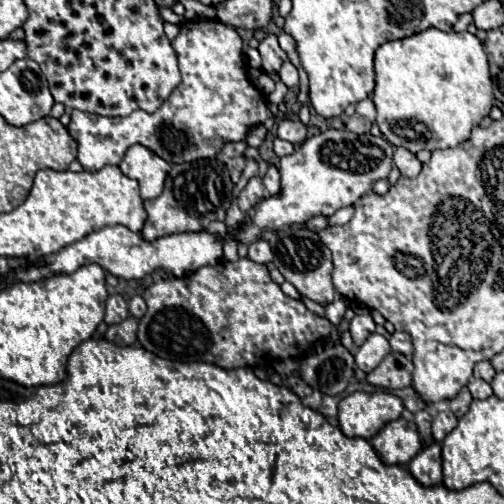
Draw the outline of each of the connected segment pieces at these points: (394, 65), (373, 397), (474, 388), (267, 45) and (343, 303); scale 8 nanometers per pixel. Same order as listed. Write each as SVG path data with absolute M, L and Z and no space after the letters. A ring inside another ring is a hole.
M424 30L410 38L382 44L374 56L376 124L386 140L410 152L452 148L470 138L478 122L494 106L488 58L470 32Z
M378 390L378 392L354 392L340 400L338 422L346 436L358 436L364 440L374 438L380 428L388 422L398 420L404 404L398 396Z
M472 378L468 382L468 390L470 390L470 394L474 398L488 398L488 396L492 396L492 386L488 382L480 380L480 378Z
M268 34L260 46L258 46L258 52L262 56L262 68L264 72L278 72L282 62L288 60L286 52L278 46L278 38L274 34Z
M338 296L334 302L330 302L330 304L326 306L326 318L328 318L332 324L340 324L346 308L348 308L348 300L344 300L342 296Z

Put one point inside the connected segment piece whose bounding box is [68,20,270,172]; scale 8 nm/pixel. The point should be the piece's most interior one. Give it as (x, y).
(214, 104)

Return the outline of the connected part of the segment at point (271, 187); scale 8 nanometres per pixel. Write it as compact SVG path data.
M270 166L262 182L264 182L266 190L270 192L270 196L276 196L276 192L280 192L280 172L278 172L278 168Z

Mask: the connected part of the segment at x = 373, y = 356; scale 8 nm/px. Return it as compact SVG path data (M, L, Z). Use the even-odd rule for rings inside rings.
M374 332L372 336L368 336L368 338L364 340L362 346L358 346L358 350L356 350L356 354L354 354L354 360L356 360L356 366L358 366L360 370L370 372L370 370L374 370L374 368L382 362L382 358L384 358L388 352L390 352L388 340L386 340L384 336L380 336L380 334Z

